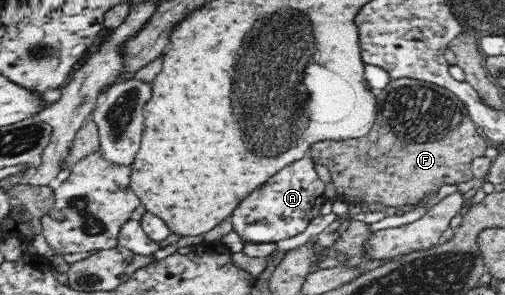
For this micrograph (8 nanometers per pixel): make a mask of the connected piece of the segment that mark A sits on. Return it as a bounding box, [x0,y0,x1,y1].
[228,157,327,243]

